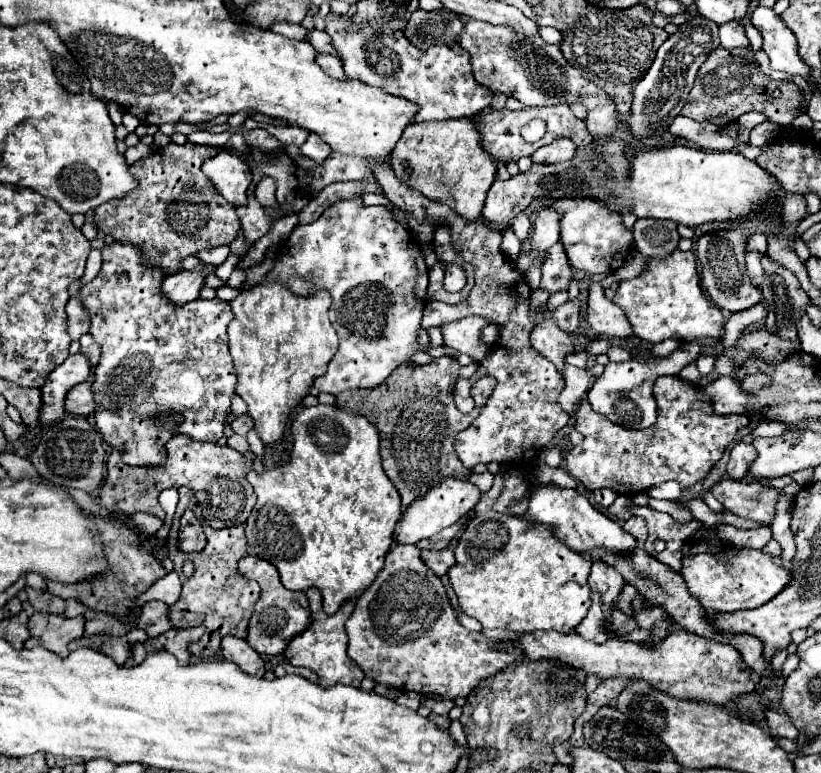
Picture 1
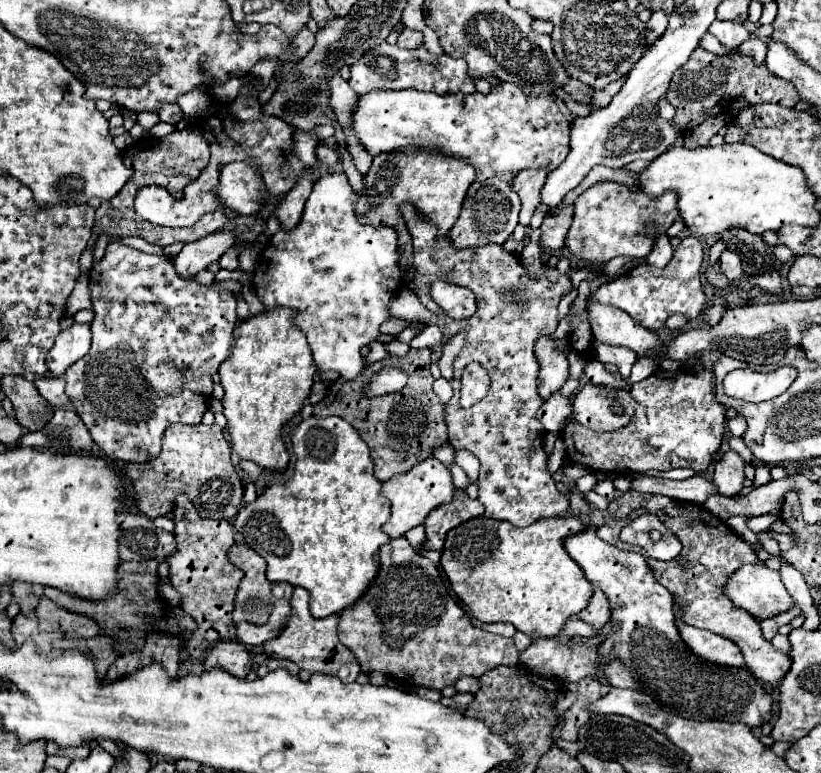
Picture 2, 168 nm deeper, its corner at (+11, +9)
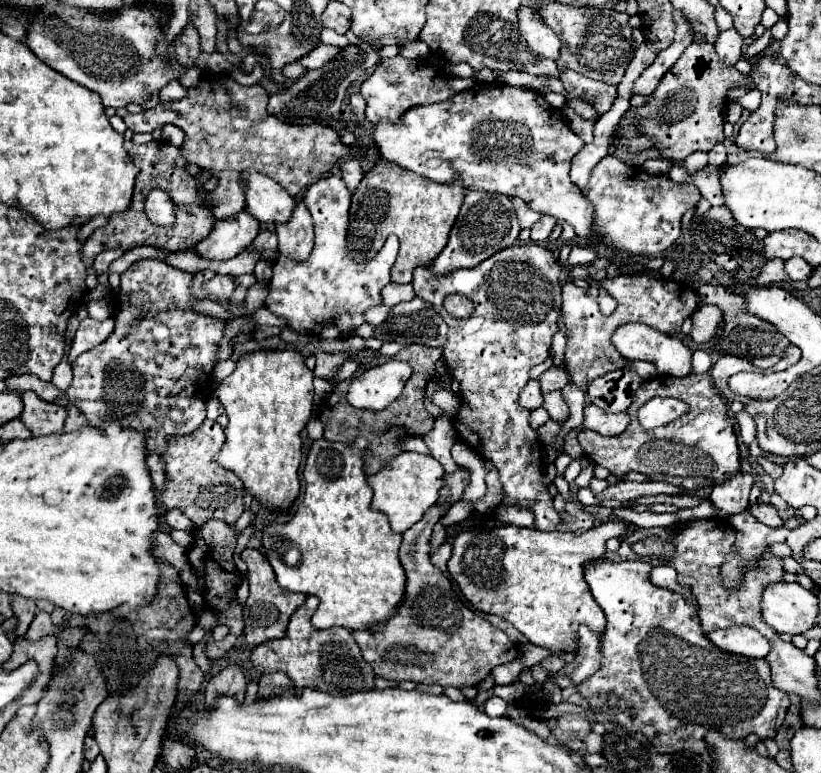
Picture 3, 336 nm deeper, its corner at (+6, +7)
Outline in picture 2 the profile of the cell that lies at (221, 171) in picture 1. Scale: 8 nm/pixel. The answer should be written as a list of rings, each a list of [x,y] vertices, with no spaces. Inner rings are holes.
[[[234,161],[220,167],[216,193],[224,207],[240,215],[252,215],[262,209],[262,191],[266,191],[262,177],[246,161]]]

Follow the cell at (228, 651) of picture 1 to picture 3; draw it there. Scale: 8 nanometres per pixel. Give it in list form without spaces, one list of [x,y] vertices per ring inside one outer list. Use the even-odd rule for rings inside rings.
[[[229,665],[219,675],[211,677],[205,687],[205,709],[213,709],[213,701],[221,697],[221,693],[229,693],[229,697],[235,697],[235,701],[245,699],[245,687],[247,679],[243,675],[243,669],[237,665]]]

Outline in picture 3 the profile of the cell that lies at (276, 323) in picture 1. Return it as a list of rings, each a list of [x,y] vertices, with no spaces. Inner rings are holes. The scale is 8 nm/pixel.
[[[287,349],[287,351],[255,351],[255,353],[247,353],[247,355],[243,355],[239,361],[237,361],[237,367],[235,367],[235,371],[229,375],[229,377],[225,377],[217,387],[215,387],[215,397],[219,399],[219,403],[223,405],[223,409],[225,409],[225,415],[227,415],[227,419],[229,419],[229,425],[225,427],[225,447],[221,447],[221,451],[215,455],[215,461],[221,465],[221,467],[225,467],[225,469],[229,469],[229,471],[233,471],[241,481],[243,481],[243,487],[245,487],[245,491],[249,491],[251,495],[253,495],[253,499],[257,499],[263,507],[267,507],[267,509],[271,509],[271,511],[279,511],[279,513],[285,513],[285,511],[289,511],[289,507],[291,507],[291,503],[297,499],[297,495],[299,495],[299,465],[301,465],[301,457],[303,457],[303,453],[301,453],[301,429],[307,425],[307,421],[311,419],[311,407],[313,407],[313,373],[307,369],[307,365],[305,365],[305,359],[297,353],[297,351],[293,351],[293,349]]]

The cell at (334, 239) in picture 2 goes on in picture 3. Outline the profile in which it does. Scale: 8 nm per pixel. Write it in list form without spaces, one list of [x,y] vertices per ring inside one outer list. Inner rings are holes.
[[[337,175],[325,177],[313,183],[305,195],[303,203],[313,215],[315,223],[315,247],[311,257],[305,263],[295,263],[283,255],[273,263],[271,291],[265,299],[267,309],[275,315],[285,317],[287,325],[295,331],[307,331],[311,337],[335,339],[339,335],[351,335],[361,323],[365,323],[363,313],[371,305],[381,305],[381,289],[391,283],[389,271],[395,263],[399,241],[395,235],[389,235],[383,249],[375,259],[367,263],[355,263],[347,253],[347,225],[349,225],[349,205],[351,193],[345,187],[345,181]]]

